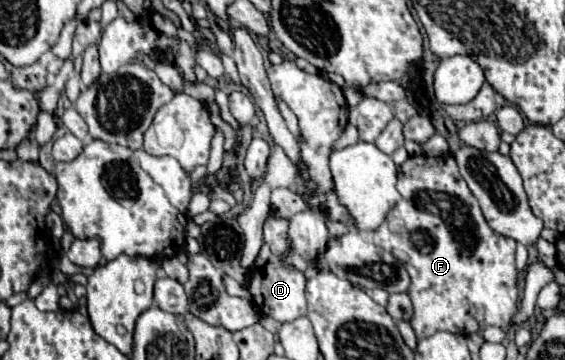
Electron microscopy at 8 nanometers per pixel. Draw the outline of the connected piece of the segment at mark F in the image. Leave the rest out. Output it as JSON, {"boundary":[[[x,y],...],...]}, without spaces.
{"boundary":[[[411,156],[399,168],[397,190],[401,194],[399,204],[387,214],[385,222],[375,230],[373,242],[389,250],[397,260],[401,260],[411,276],[409,296],[413,302],[413,320],[411,328],[417,340],[431,336],[433,332],[445,330],[453,334],[481,334],[487,326],[499,326],[503,332],[509,332],[511,318],[517,312],[519,286],[517,286],[517,268],[515,268],[515,240],[503,234],[493,232],[485,222],[477,198],[467,188],[465,180],[457,170],[453,156],[427,158]]]}

